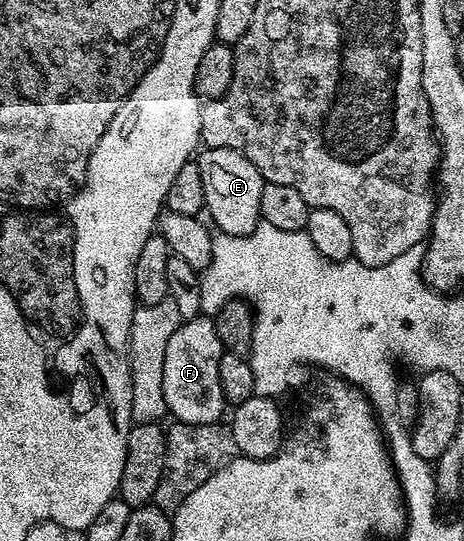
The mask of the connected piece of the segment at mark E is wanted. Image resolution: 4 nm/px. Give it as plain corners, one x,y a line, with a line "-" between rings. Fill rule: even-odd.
229,147
204,148
198,154
197,164
201,171
201,184
205,187
203,207
206,216
211,216
210,224
215,224
218,232
233,237
252,233
261,223
261,191
265,184
261,171
257,171
241,151
233,151

